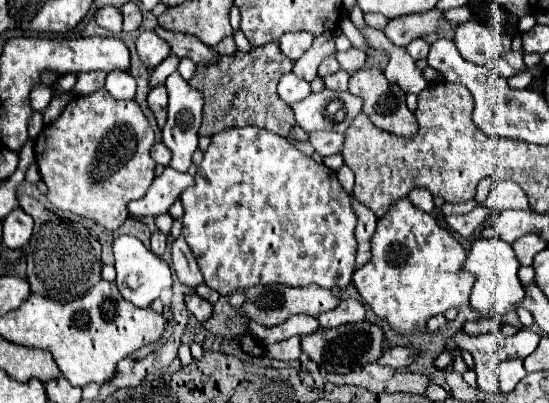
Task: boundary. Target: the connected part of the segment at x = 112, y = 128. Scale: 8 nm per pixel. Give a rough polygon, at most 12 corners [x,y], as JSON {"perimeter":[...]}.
{"perimeter":[[75,96],[35,140],[49,202],[107,230],[155,180],[135,100]]}

